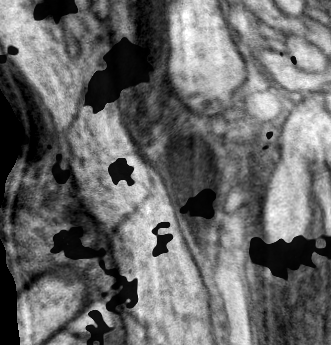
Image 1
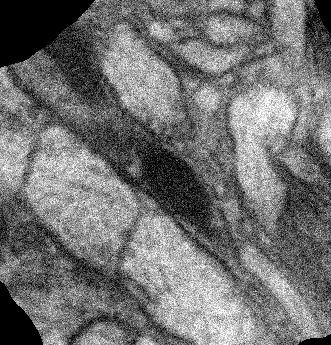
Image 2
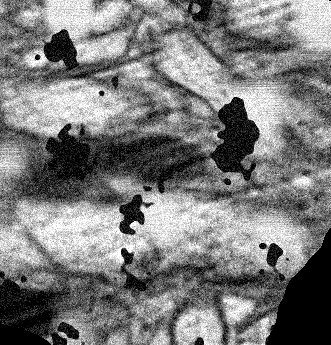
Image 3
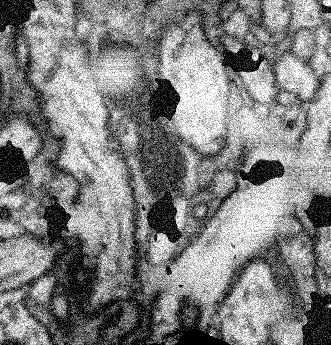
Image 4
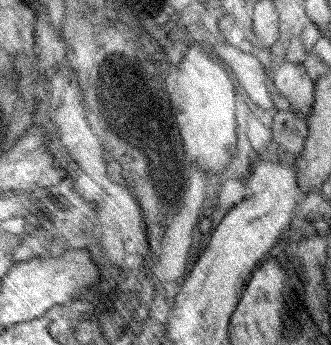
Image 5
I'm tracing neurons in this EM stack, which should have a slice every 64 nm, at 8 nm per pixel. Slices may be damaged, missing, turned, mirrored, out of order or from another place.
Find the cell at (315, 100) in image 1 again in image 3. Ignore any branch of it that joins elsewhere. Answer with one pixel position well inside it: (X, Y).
(184, 59)

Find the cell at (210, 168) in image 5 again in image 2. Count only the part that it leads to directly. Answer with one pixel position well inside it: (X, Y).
(150, 90)

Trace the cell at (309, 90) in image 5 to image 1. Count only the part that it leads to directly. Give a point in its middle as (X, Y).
(308, 56)

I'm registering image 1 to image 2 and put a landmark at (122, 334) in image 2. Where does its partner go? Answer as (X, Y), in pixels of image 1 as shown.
(84, 290)

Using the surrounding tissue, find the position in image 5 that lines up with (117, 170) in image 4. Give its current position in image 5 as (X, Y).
(129, 193)

